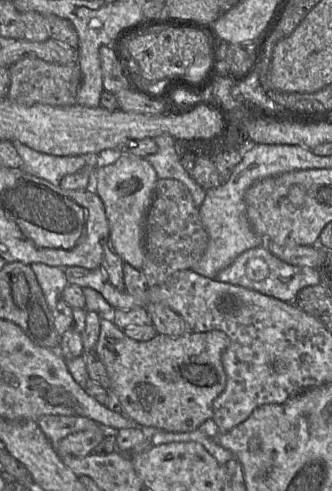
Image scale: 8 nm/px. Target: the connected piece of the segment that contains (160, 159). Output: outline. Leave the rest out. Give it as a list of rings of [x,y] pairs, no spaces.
[[[162,134],[154,138],[158,146],[155,154],[145,157],[156,171],[159,179],[176,179],[182,182],[190,191],[194,204],[200,208],[206,190],[203,189],[183,168],[181,164],[181,142],[169,134]]]

